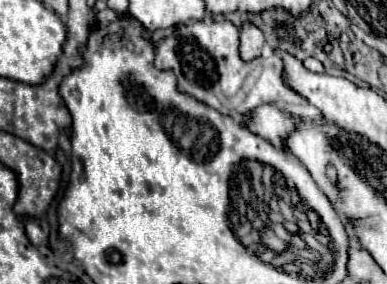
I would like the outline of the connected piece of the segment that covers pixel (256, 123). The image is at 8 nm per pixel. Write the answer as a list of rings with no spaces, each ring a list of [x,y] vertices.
[[[261,104],[253,110],[253,116],[249,120],[249,130],[259,134],[261,138],[269,140],[273,146],[277,148],[285,148],[283,146],[283,138],[295,128],[295,120],[281,112],[275,106],[269,104]]]

